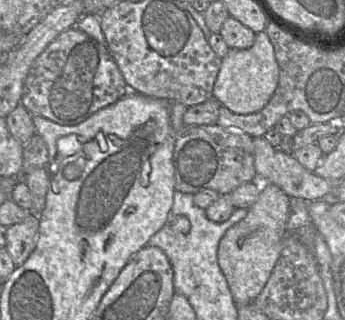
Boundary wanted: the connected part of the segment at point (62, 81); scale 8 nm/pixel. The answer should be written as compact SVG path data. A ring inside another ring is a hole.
M75 26L61 32L35 59L24 82L21 104L32 114L59 125L77 125L128 92L128 86L107 46Z

